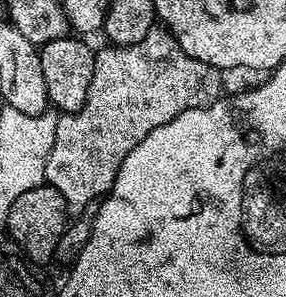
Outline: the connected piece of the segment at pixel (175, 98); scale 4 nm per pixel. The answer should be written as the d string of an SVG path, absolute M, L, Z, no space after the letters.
M155 27L150 30L148 35L144 35L144 39L140 39L138 43L131 45L112 45L107 44L106 49L98 49L94 59L94 74L92 75L92 83L88 87L88 95L84 107L80 107L80 111L75 113L62 113L56 123L56 139L52 143L52 155L48 155L48 167L46 168L45 184L56 187L56 191L60 191L60 195L64 195L67 206L71 210L82 209L85 205L93 206L95 202L106 196L111 189L114 188L114 180L120 171L120 163L124 163L124 159L128 155L128 151L132 151L132 147L136 147L136 143L140 143L140 139L144 139L152 131L156 131L156 127L164 127L164 123L168 123L172 119L176 119L176 115L180 115L189 109L199 109L205 105L211 105L214 101L219 100L223 96L222 93L222 77L223 70L212 67L208 63L200 63L200 59L192 59L180 47L180 43L165 27Z

